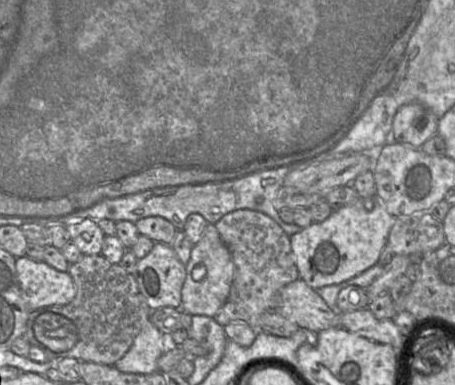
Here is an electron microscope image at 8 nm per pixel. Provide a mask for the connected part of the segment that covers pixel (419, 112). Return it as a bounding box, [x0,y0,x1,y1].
[392,103,439,148]

